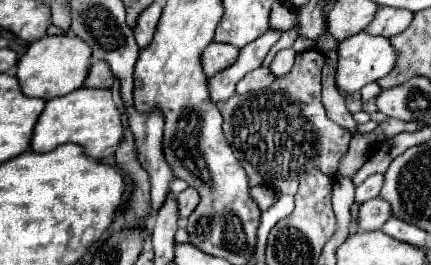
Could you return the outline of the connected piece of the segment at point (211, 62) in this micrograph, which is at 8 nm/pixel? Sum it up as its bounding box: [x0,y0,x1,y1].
[200,43,238,77]

